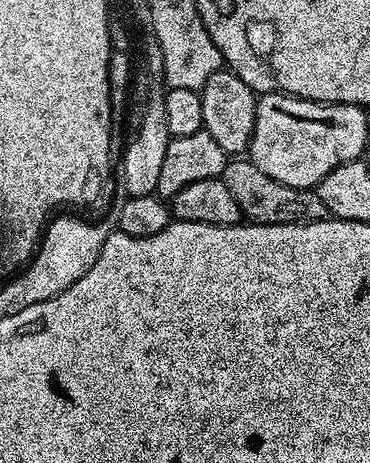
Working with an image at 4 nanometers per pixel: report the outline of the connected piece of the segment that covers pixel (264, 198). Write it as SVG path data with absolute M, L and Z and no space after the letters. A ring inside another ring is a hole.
M249 158L231 159L220 178L228 186L232 198L236 198L236 206L243 217L255 224L311 224L330 216L328 206L320 202L317 191L284 186L284 182L276 182L276 178L268 178L268 174L264 174L264 170L260 170Z

